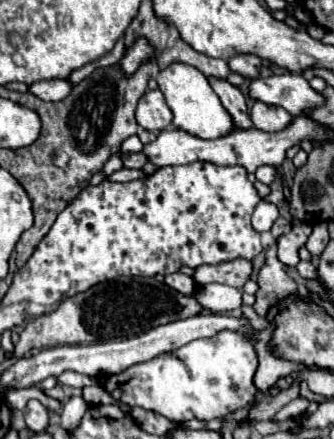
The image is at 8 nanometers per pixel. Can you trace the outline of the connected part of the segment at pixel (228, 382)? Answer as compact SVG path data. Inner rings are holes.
M221 330L211 338L199 338L175 352L161 354L149 364L137 364L117 376L101 380L101 386L129 406L141 406L157 412L173 422L225 418L235 410L251 410L259 390L253 384L257 370L257 354L253 344L239 332Z

